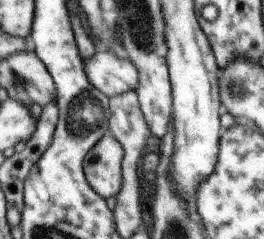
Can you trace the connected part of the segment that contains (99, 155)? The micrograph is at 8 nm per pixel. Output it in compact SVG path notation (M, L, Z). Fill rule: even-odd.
M110 135L94 148L94 156L86 160L85 176L90 176L90 184L94 184L99 195L110 198L120 194L124 186L124 156L124 146Z

